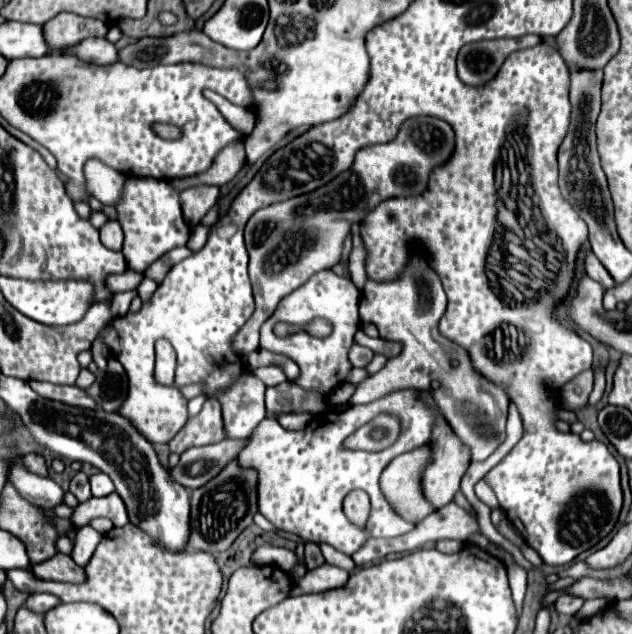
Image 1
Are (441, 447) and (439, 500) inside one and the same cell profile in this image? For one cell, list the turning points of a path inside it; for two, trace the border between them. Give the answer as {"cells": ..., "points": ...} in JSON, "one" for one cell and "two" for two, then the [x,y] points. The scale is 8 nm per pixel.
{"cells":"one","points":[[439,474]]}

